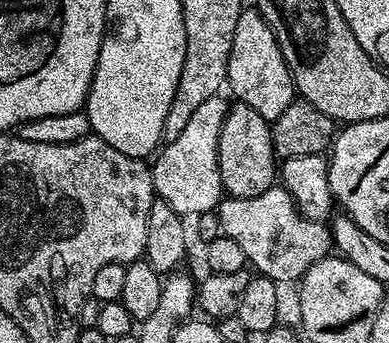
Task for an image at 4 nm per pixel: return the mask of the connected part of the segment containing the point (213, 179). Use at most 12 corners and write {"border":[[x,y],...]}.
{"border":[[206,97],[151,164],[182,217],[221,202],[218,141],[230,106]]}

